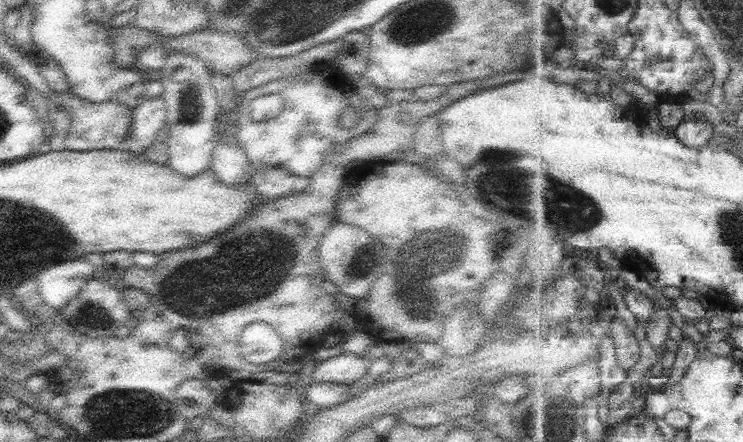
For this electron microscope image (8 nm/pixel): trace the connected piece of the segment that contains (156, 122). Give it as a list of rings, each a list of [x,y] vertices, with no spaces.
[[[145,98],[139,106],[132,110],[131,125],[129,125],[129,135],[123,141],[124,149],[131,151],[131,154],[144,154],[144,150],[151,148],[151,144],[155,142],[157,134],[165,130],[166,124],[166,105],[163,98]]]

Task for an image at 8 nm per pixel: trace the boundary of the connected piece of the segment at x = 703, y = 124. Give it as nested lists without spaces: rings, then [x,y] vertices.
[[[703,114],[691,115],[691,118],[687,116],[685,120],[677,121],[675,125],[675,135],[678,140],[689,148],[703,148],[703,146],[708,146],[711,138],[715,138],[714,126],[709,122],[709,118]]]

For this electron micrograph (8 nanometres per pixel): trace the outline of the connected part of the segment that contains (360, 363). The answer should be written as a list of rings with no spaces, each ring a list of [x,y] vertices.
[[[343,351],[337,356],[327,358],[312,369],[311,382],[336,382],[351,385],[365,376],[371,360]]]

